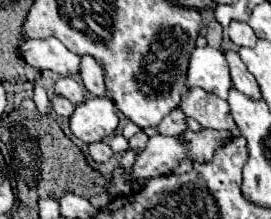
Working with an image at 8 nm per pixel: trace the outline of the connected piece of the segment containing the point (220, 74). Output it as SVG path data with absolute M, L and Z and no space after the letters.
M212 46L196 48L190 56L186 86L188 88L198 86L220 98L226 98L232 88L232 78L228 72L228 62L224 52Z

